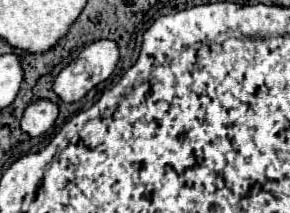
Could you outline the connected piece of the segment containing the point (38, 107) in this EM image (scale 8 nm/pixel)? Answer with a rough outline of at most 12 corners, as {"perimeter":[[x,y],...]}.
{"perimeter":[[36,98],[26,108],[20,126],[40,136],[56,122],[58,104]]}

